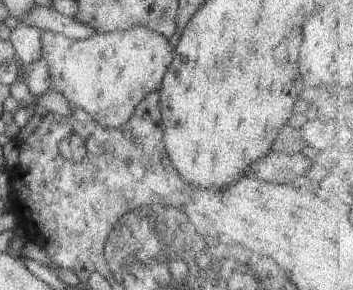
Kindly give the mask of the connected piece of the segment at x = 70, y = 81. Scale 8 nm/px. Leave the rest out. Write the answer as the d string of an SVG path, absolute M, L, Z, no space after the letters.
M134 26L132 30L116 30L108 33L92 34L88 39L70 40L60 33L42 31L42 58L48 62L52 86L48 90L58 90L71 108L82 109L92 120L104 128L120 128L127 123L138 103L147 94L159 91L168 66L172 63L174 50L168 38L144 28Z

